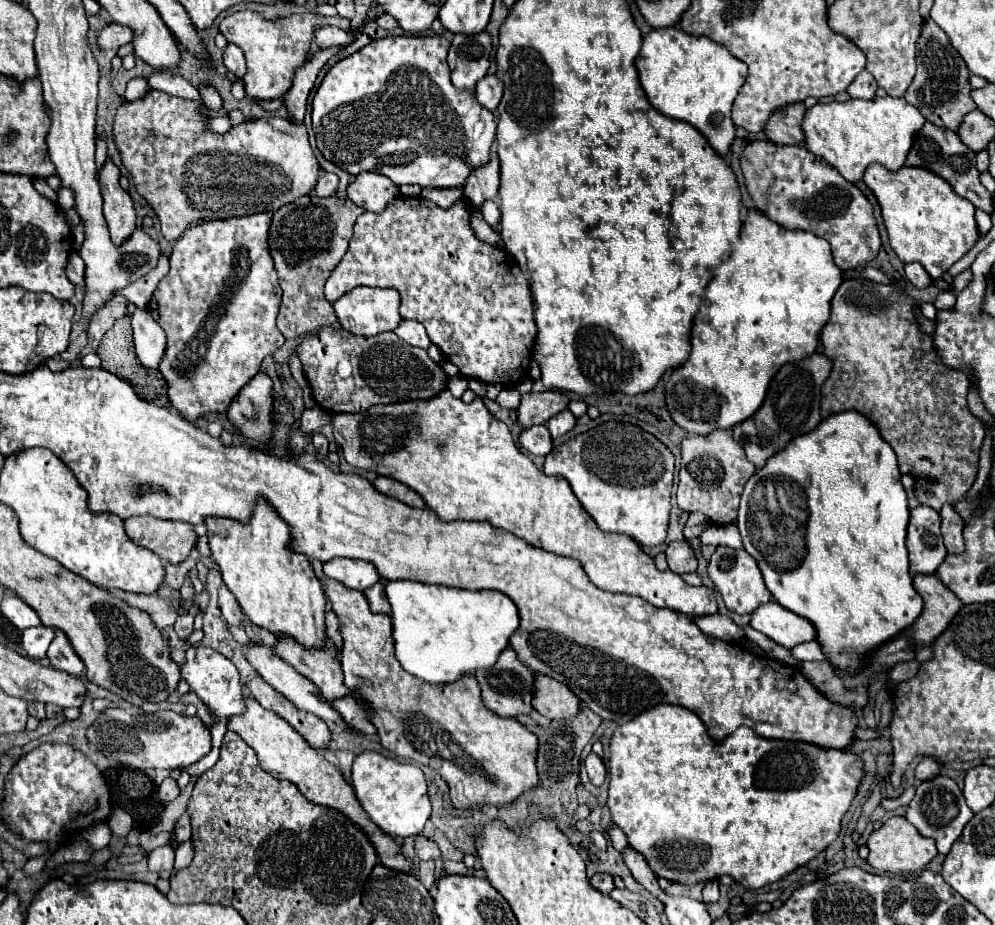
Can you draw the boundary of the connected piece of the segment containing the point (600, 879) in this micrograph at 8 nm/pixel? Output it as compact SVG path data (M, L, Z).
M595 874L595 876L589 878L589 882L591 882L593 888L597 888L603 894L609 894L615 888L613 886L613 876L609 876L609 874Z

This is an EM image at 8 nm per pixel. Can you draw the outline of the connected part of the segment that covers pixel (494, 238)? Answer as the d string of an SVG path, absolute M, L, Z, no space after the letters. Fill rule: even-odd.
M475 210L475 214L473 214L473 228L475 228L475 232L477 232L477 236L483 240L483 242L493 242L493 244L503 244L503 240L499 238L499 234L483 220L483 216L481 216L481 212L479 210Z

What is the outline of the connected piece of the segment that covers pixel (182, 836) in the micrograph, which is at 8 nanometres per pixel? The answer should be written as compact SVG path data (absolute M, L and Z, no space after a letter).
M187 812L179 818L179 822L175 826L175 838L179 844L191 840L191 820L189 820L189 814Z

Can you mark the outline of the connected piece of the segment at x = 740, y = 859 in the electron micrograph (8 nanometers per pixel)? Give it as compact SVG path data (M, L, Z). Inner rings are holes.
M661 704L661 706L653 706L645 712L641 712L639 718L629 720L627 724L619 726L613 732L611 758L609 758L609 800L607 800L607 806L611 810L613 822L625 832L629 846L645 858L647 866L653 870L653 874L657 878L665 878L669 882L691 886L691 884L709 882L713 878L727 874L745 888L763 888L771 882L781 880L795 868L807 864L811 858L815 858L819 852L823 852L837 838L839 828L841 828L841 818L845 816L845 812L851 806L851 800L857 794L857 786L861 780L861 768L863 768L861 760L851 752L823 750L819 746L805 744L805 742L765 740L765 738L757 736L753 730L749 730L747 726L739 726L733 734L729 734L723 740L713 740L707 734L703 722L697 718L697 714L693 714L681 706Z

